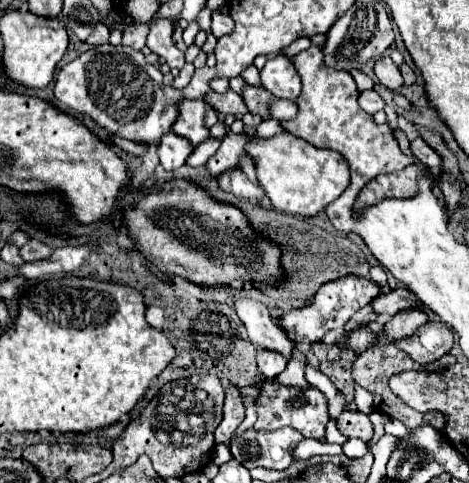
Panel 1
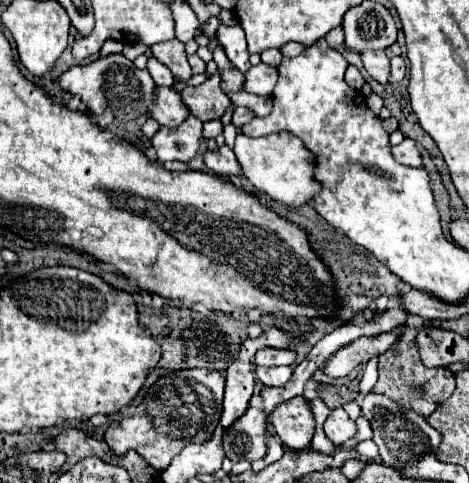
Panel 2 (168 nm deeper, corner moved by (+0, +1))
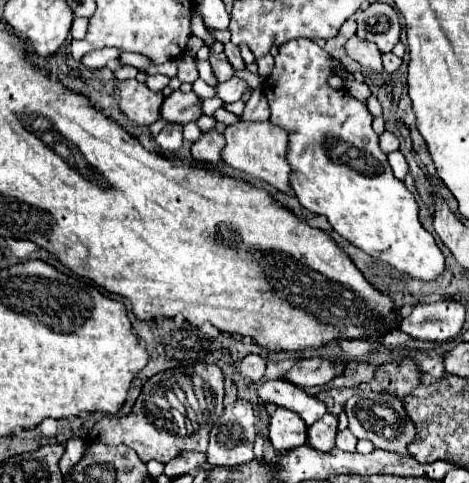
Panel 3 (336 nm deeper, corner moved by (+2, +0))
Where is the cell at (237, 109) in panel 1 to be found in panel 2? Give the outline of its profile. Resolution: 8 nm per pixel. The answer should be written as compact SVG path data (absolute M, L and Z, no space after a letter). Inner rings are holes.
M214 74L200 86L186 86L182 92L182 102L198 120L218 120L226 108L232 104L230 98L220 90L220 76Z

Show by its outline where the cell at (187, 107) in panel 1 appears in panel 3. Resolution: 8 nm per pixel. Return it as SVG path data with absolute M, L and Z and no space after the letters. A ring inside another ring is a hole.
M130 79L120 85L120 109L138 125L152 125L160 115L164 95L160 91L148 89L144 83Z

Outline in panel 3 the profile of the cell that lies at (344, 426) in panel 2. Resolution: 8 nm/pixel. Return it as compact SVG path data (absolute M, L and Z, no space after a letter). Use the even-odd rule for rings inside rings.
M326 413L308 429L308 443L318 451L332 451L336 433L338 433L338 419L336 415Z

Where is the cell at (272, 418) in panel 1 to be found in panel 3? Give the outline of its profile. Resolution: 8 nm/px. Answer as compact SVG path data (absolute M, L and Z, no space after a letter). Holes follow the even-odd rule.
M274 407L270 413L270 443L278 451L288 451L288 447L300 447L308 441L308 427L290 409Z

